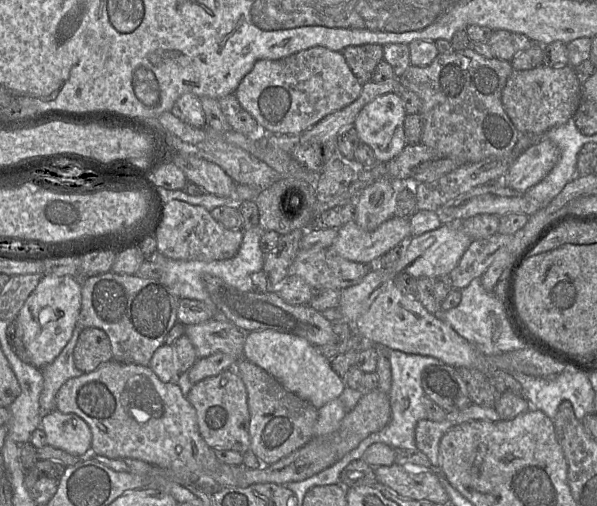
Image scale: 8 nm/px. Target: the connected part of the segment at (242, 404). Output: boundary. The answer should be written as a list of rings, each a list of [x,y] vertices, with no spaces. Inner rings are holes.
[[[234,369],[195,383],[187,399],[196,410],[199,433],[209,447],[235,450],[241,454],[250,450],[248,393],[243,380]]]

